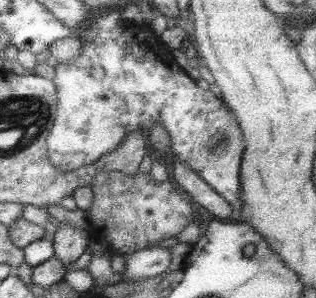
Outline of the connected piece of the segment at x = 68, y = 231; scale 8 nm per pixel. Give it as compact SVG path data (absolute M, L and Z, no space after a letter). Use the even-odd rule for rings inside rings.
M60 224L50 230L49 237L53 244L53 256L66 268L69 262L73 262L85 252L90 236L86 229Z

